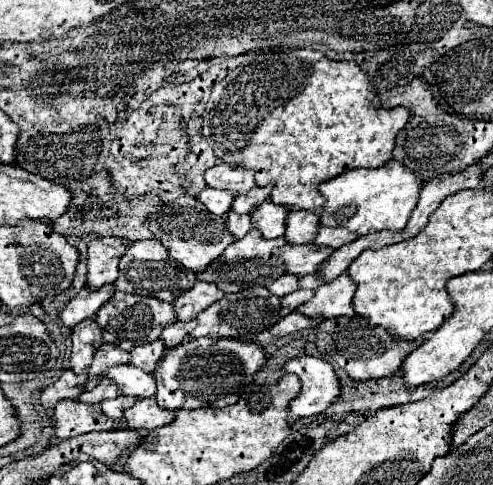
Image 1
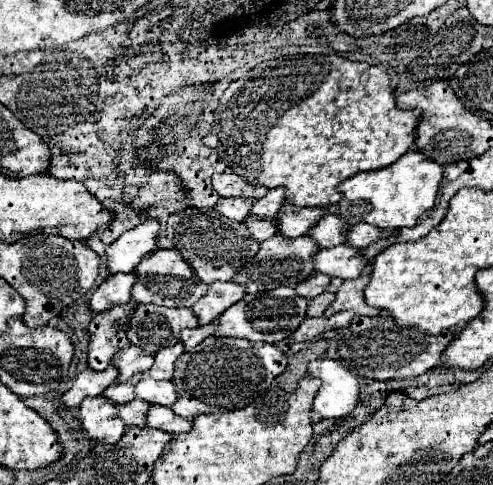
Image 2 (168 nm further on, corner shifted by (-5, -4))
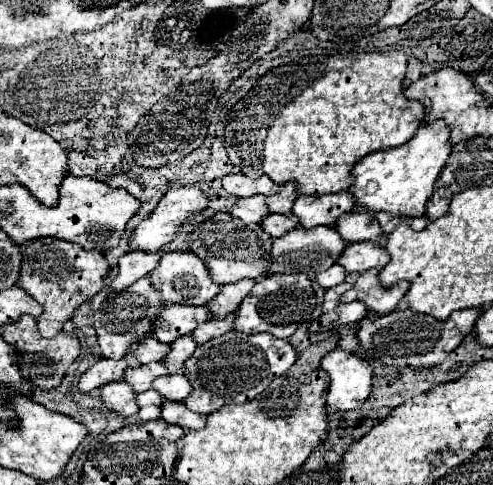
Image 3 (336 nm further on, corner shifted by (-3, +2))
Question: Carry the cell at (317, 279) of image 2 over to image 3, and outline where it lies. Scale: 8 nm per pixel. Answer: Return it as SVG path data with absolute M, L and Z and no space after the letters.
M333 265L333 267L329 267L327 271L321 271L321 273L317 273L315 275L315 283L317 285L321 285L323 289L329 289L329 287L335 287L335 285L339 285L339 283L343 283L343 279L345 279L345 269L341 269L341 265Z

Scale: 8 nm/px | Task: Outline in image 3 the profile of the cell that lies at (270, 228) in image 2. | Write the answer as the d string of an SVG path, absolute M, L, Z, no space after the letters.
M271 213L271 215L265 217L263 223L261 223L263 231L269 233L271 237L281 237L281 233L285 233L285 231L297 227L297 225L299 225L299 221L297 221L297 217L293 217L291 213L289 213L289 215L277 215L277 213Z

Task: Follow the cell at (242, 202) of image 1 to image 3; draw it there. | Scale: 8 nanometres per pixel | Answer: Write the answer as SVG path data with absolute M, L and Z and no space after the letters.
M287 181L279 187L277 193L265 197L265 205L271 213L291 213L291 207L293 207L293 201L297 199L297 189L295 189L295 183L293 181Z

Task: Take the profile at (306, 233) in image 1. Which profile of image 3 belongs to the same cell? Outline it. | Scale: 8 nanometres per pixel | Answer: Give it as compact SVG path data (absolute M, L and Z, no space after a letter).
M359 211L359 213L343 213L337 223L335 223L337 233L341 235L343 241L379 241L383 231L377 225L375 217Z

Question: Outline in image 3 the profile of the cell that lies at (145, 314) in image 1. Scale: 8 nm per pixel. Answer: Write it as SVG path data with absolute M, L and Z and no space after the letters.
M165 305L159 317L153 321L153 337L161 343L173 343L181 335L189 335L197 325L209 321L207 307L189 305Z

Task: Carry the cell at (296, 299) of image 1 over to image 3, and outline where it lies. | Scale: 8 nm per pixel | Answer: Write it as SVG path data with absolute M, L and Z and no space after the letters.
M353 273L353 275L349 275L349 277L347 277L347 281L345 281L345 283L337 285L337 287L333 287L333 289L327 289L327 291L325 291L325 295L323 295L323 305L321 305L321 309L323 309L323 311L333 311L333 309L335 309L335 305L337 305L337 301L339 301L339 297L341 297L341 293L345 293L347 289L351 289L351 287L353 287L355 277L357 277L357 275Z

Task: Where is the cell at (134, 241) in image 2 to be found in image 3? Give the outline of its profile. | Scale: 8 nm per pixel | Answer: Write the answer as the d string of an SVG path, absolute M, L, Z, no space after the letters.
M189 185L189 187L175 187L175 189L169 189L161 201L157 203L157 207L153 209L153 213L149 217L145 217L135 229L133 229L133 235L129 239L129 247L133 251L145 251L145 253L157 253L163 245L167 245L169 241L173 241L175 233L177 233L177 227L185 221L187 215L193 215L201 209L207 207L207 197L201 193L199 185Z

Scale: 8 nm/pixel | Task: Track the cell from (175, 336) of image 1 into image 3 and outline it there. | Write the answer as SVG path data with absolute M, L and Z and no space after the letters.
M227 315L225 319L209 319L209 321L201 323L191 333L191 337L193 337L195 343L205 343L205 341L209 341L213 337L219 337L219 335L231 331L231 329L233 329L233 315Z

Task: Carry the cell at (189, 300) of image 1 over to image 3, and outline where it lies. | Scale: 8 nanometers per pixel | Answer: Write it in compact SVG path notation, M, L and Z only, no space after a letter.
M241 279L237 283L223 285L221 293L217 297L213 297L211 301L207 301L207 309L211 311L211 315L215 319L227 317L229 313L233 313L233 309L237 309L237 305L243 301L243 297L249 295L253 285L255 285L255 279Z

